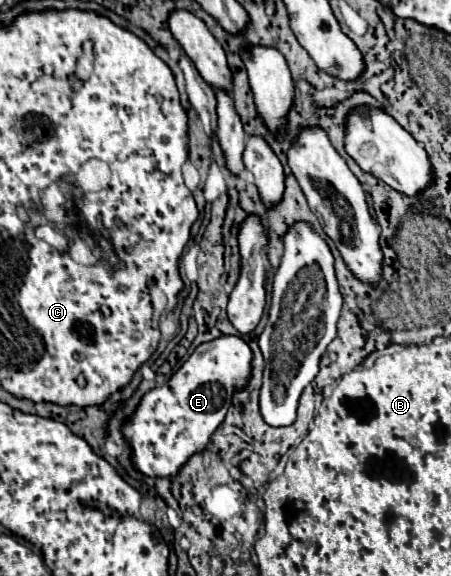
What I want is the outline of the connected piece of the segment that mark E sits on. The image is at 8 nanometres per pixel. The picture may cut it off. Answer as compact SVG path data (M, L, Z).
M222 335L216 341L202 343L196 347L196 351L190 355L190 359L160 387L150 389L138 403L136 411L130 419L122 423L124 439L128 441L132 453L130 461L132 467L144 473L146 477L174 477L178 471L188 463L188 459L194 453L202 453L212 437L212 433L218 429L218 425L224 421L226 411L230 407L230 399L234 389L244 389L250 379L252 369L252 351L244 343L240 335Z

